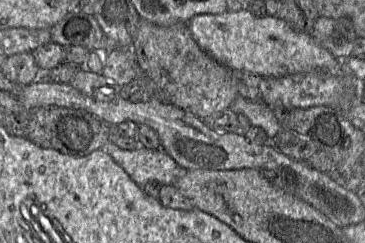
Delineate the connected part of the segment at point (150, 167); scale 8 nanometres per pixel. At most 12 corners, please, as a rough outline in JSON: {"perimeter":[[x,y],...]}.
{"perimeter":[[161,148],[106,151],[141,188],[187,172]]}

